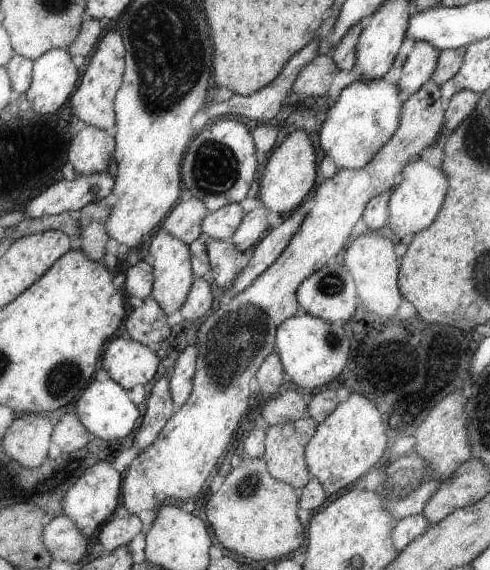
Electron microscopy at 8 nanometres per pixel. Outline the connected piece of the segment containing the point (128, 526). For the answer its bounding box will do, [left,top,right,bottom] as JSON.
[95,514,142,552]

